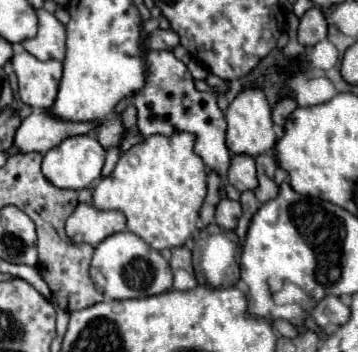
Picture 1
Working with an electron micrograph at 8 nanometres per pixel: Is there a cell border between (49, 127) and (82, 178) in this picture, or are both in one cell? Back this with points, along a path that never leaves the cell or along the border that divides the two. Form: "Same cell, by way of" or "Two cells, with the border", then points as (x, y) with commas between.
Two cells, with the border (43, 155), (48, 150), (59, 146), (66, 138), (92, 132)

